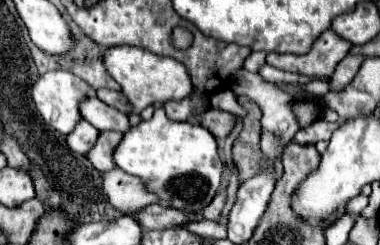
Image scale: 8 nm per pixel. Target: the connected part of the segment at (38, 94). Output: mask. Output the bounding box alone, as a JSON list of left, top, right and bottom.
[30,70,88,134]

